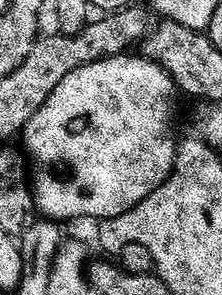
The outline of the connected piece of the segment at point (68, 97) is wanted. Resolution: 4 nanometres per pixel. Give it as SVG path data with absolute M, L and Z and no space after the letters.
M137 53L100 59L63 77L23 132L24 150L32 166L41 170L32 180L38 212L50 221L100 221L119 217L151 197L169 180L177 160L177 99L179 92L172 76Z

